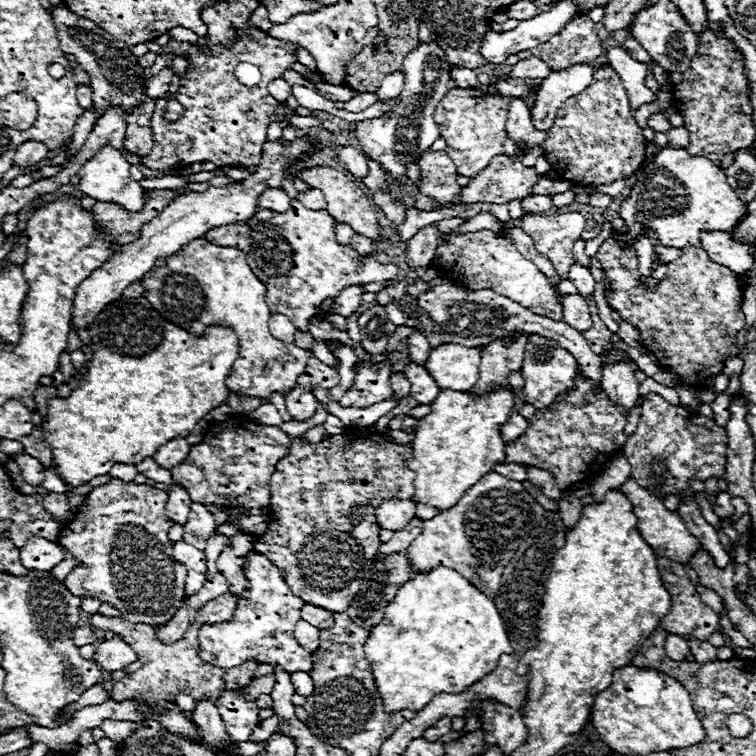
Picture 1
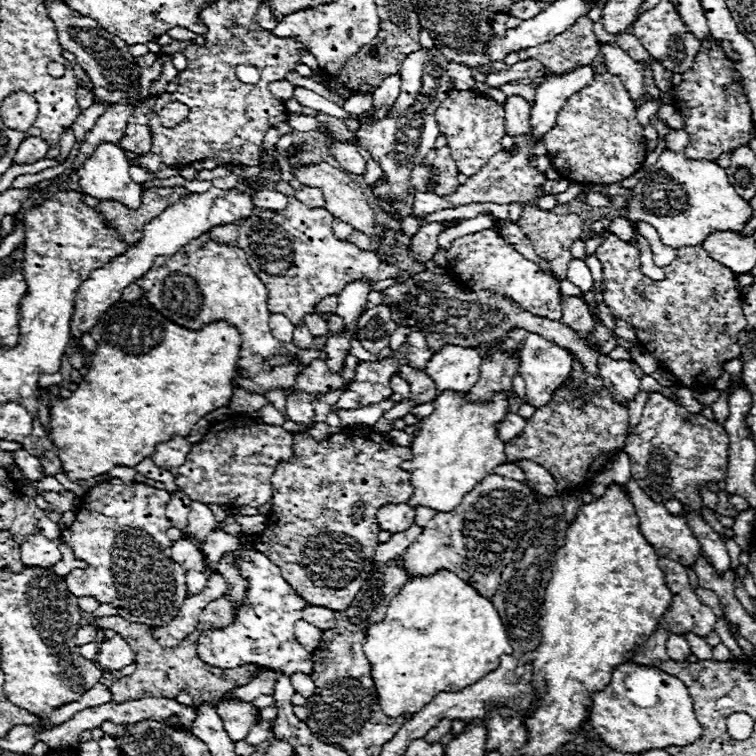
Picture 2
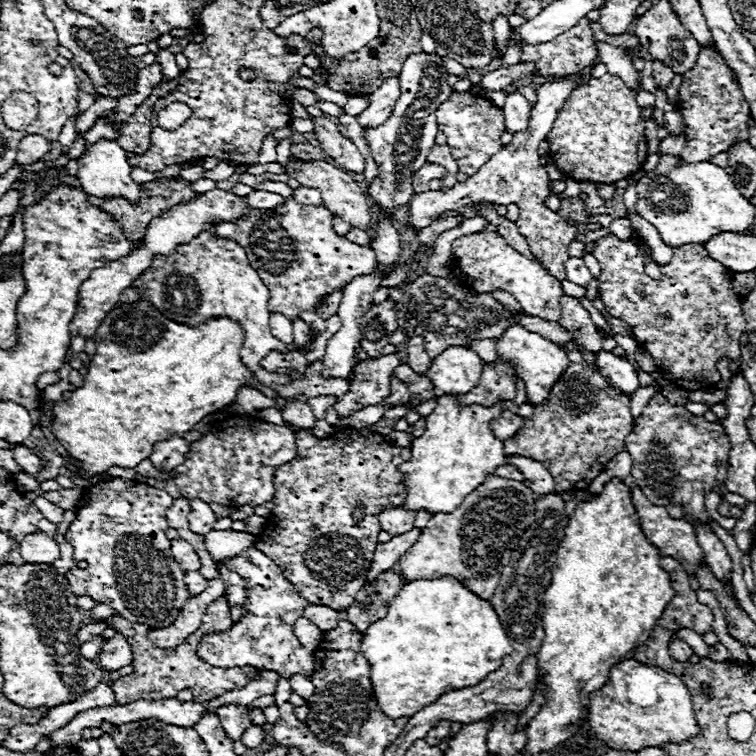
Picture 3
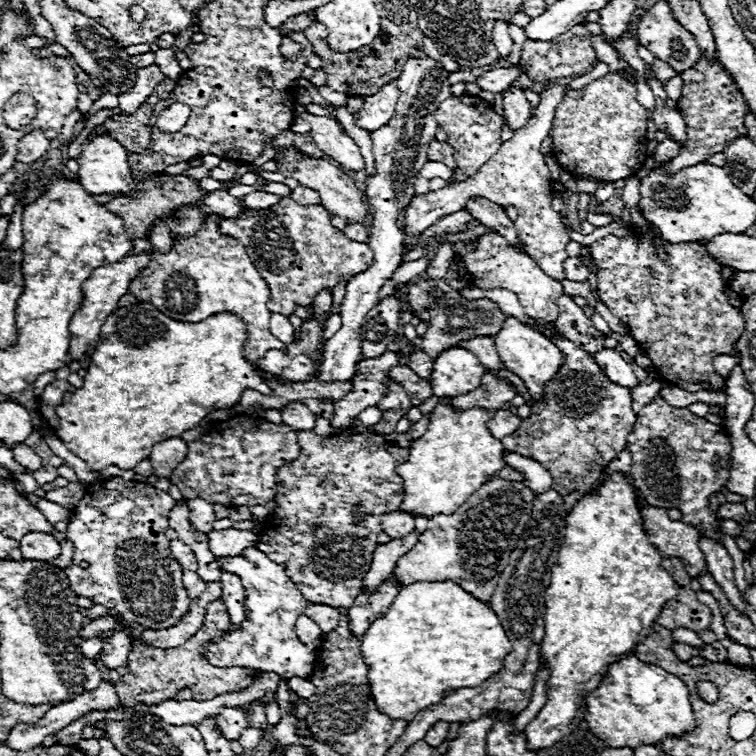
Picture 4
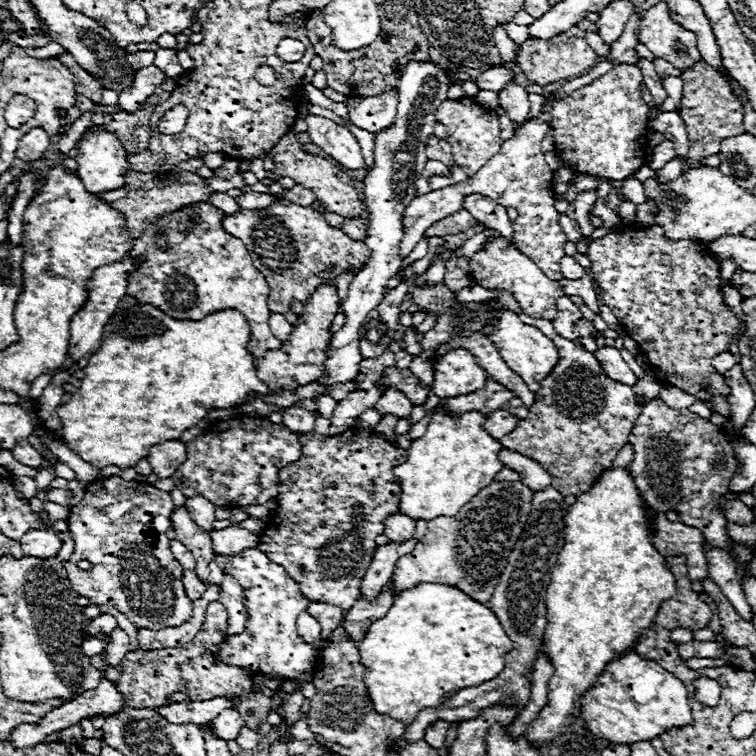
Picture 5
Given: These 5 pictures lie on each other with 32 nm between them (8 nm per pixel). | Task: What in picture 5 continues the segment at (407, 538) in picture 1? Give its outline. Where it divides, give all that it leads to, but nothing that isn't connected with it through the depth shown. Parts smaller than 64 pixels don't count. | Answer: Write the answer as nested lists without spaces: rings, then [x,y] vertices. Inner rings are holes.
[[[408,538],[406,542],[402,544],[384,544],[384,546],[378,546],[376,552],[374,552],[374,558],[372,558],[372,564],[362,580],[362,586],[360,586],[360,592],[366,596],[366,598],[374,598],[376,594],[380,594],[382,586],[388,584],[388,580],[392,578],[392,572],[396,568],[396,560],[408,552],[414,550],[416,546],[416,538]]]

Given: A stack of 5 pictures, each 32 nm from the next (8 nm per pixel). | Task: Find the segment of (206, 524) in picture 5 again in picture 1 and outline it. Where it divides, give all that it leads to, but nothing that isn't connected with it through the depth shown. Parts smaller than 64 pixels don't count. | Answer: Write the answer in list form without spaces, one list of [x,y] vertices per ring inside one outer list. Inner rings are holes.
[[[192,502],[192,510],[190,510],[188,520],[184,524],[186,536],[196,536],[196,538],[200,536],[200,538],[208,540],[208,536],[212,536],[214,530],[216,530],[214,516],[204,508],[204,504]]]

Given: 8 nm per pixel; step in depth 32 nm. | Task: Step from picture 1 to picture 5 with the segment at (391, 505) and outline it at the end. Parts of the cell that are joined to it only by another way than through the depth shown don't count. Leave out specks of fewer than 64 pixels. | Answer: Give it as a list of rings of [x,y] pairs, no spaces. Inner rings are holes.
[[[396,512],[384,518],[384,534],[390,538],[390,542],[404,542],[414,534],[414,520],[410,516]]]

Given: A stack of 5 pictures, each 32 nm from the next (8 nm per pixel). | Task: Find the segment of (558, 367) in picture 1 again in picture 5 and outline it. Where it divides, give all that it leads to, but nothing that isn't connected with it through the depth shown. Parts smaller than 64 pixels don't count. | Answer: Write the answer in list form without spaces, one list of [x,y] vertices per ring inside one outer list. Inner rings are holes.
[[[498,308],[498,312],[500,312],[500,322],[494,324],[496,328],[488,332],[488,338],[496,344],[496,350],[500,352],[500,356],[508,364],[508,368],[512,368],[512,372],[516,372],[528,384],[528,388],[532,388],[534,394],[538,394],[540,382],[550,376],[552,368],[556,368],[556,364],[560,360],[556,346],[552,344],[552,340],[548,336],[544,336],[534,326],[520,322],[520,318],[514,312],[500,310],[500,308]]]

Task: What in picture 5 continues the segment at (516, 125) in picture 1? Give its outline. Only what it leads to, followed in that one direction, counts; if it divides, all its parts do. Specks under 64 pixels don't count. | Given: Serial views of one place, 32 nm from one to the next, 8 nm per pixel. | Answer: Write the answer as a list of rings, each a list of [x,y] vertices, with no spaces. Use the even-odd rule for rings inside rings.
[[[508,82],[498,96],[500,96],[500,104],[502,104],[506,116],[512,120],[512,126],[520,128],[530,112],[530,102],[528,102],[526,90],[514,82]]]

